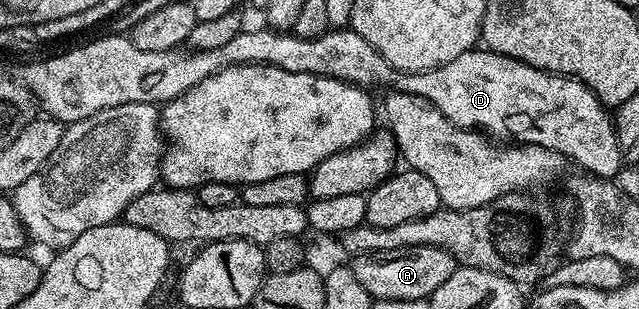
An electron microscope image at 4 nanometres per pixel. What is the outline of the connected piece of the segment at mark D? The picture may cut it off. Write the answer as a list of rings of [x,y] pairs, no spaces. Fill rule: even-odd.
[[[267,26],[261,28],[245,27],[238,34],[234,34],[234,38],[230,42],[225,42],[223,46],[217,46],[214,50],[185,50],[183,47],[171,48],[169,52],[147,52],[146,50],[138,50],[138,46],[134,46],[134,42],[124,34],[111,34],[112,36],[104,36],[101,40],[92,40],[89,44],[84,44],[81,48],[72,48],[69,52],[64,52],[61,56],[52,56],[49,60],[36,60],[33,64],[28,64],[18,73],[19,79],[26,85],[38,101],[39,107],[43,109],[47,115],[63,122],[65,125],[78,122],[82,118],[90,118],[94,114],[98,114],[102,110],[110,110],[114,106],[122,106],[130,102],[146,102],[147,104],[156,104],[157,102],[167,102],[178,98],[182,94],[186,94],[186,90],[190,90],[194,86],[198,86],[202,82],[206,82],[206,78],[210,78],[210,74],[218,74],[218,70],[229,68],[235,64],[269,64],[278,70],[290,70],[294,74],[314,74],[315,76],[329,76],[335,80],[341,80],[347,84],[354,84],[358,88],[372,90],[375,84],[385,84],[383,87],[388,90],[397,92],[405,92],[406,94],[414,94],[418,98],[426,98],[432,104],[432,107],[437,108],[442,114],[446,114],[446,118],[450,122],[454,122],[459,128],[470,128],[479,130],[481,133],[487,134],[489,137],[495,138],[500,142],[515,142],[517,144],[533,144],[534,146],[546,146],[550,150],[554,150],[558,154],[562,154],[569,161],[572,160],[576,164],[581,164],[584,167],[585,173],[601,178],[616,178],[620,172],[620,156],[622,160],[622,149],[620,147],[620,136],[616,132],[616,121],[613,113],[604,107],[604,104],[595,94],[590,91],[581,80],[574,80],[570,76],[558,76],[554,72],[543,72],[529,64],[523,64],[517,60],[511,60],[508,56],[500,56],[496,52],[487,50],[473,50],[466,54],[458,54],[458,58],[454,58],[454,62],[446,62],[437,68],[431,68],[425,72],[399,72],[397,68],[392,68],[390,62],[386,62],[386,58],[382,58],[382,54],[378,54],[378,50],[374,50],[374,46],[370,46],[370,42],[366,42],[366,38],[362,38],[362,34],[353,32],[351,27],[344,27],[339,30],[329,30],[324,32],[318,38],[298,38],[291,31],[277,30]]]

